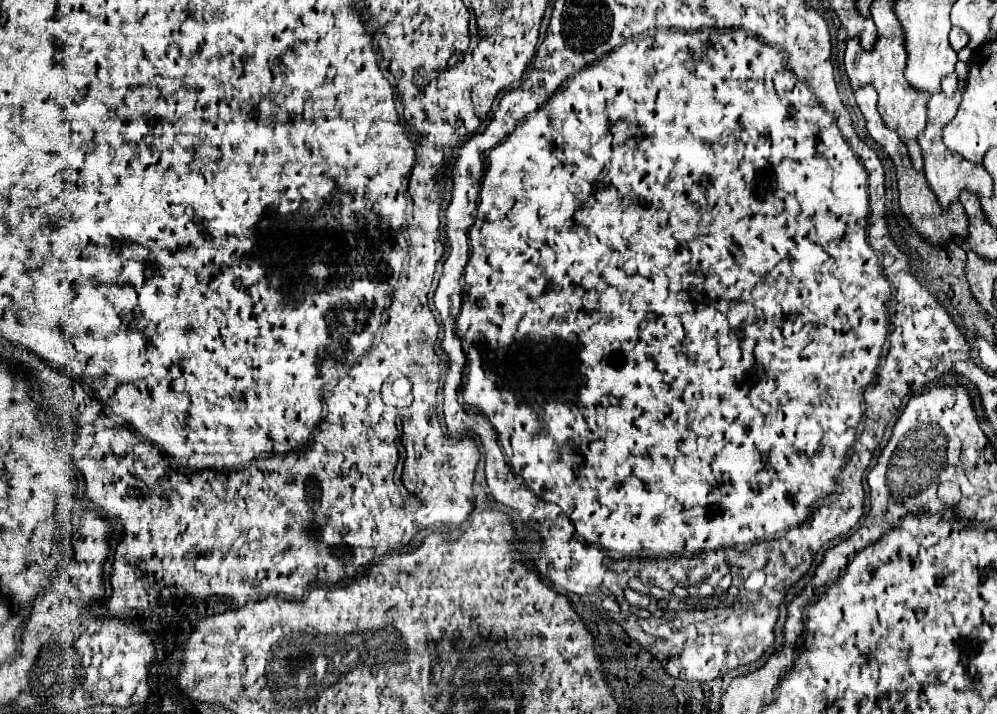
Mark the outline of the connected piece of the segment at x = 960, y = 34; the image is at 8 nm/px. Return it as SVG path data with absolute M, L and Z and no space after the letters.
M951 28L951 34L949 34L949 42L951 42L951 48L955 52L959 52L965 44L967 44L967 38L965 38L965 32L963 30L957 30L957 28Z

